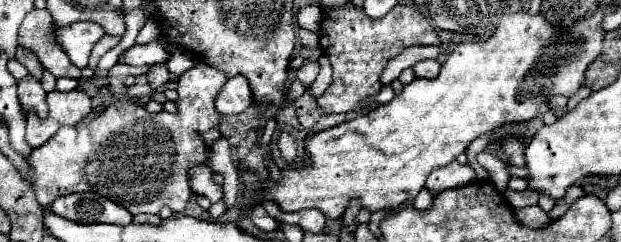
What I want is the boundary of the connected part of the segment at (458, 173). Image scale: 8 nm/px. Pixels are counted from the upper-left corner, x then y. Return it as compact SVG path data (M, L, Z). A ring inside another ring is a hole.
M454 160L452 164L448 164L448 166L440 168L440 170L434 170L434 172L430 174L430 180L428 180L426 186L428 186L428 188L434 186L434 188L430 188L432 192L442 192L442 190L446 190L446 188L458 188L458 186L470 184L470 182L474 182L474 180L478 180L474 168L472 168L470 164L462 166L462 164L458 164L458 162Z

